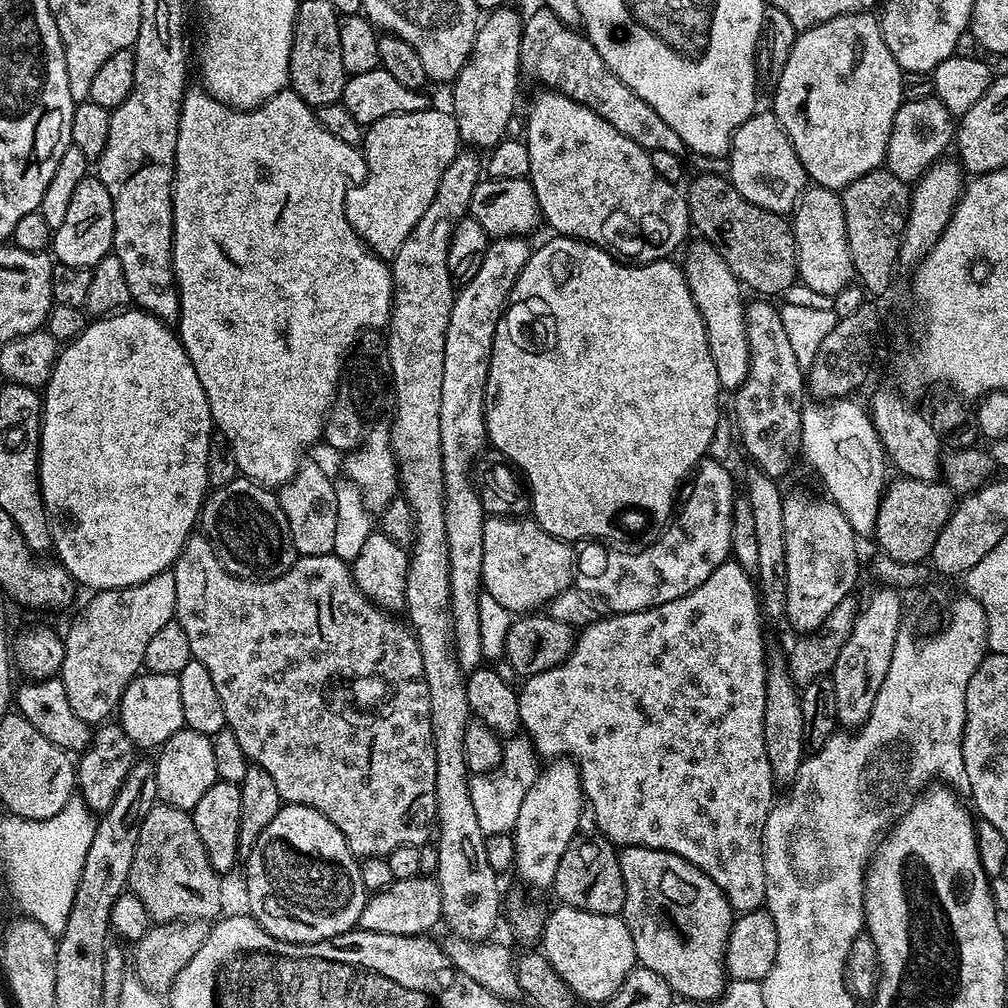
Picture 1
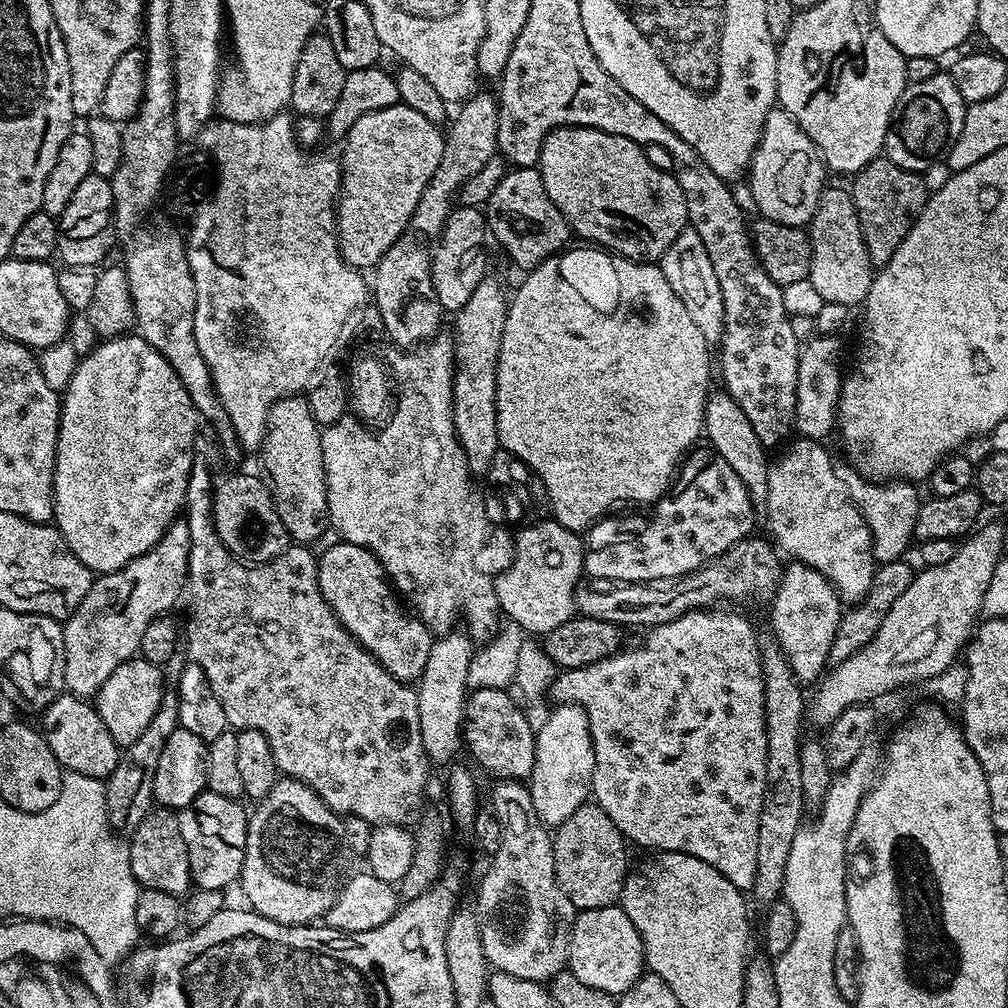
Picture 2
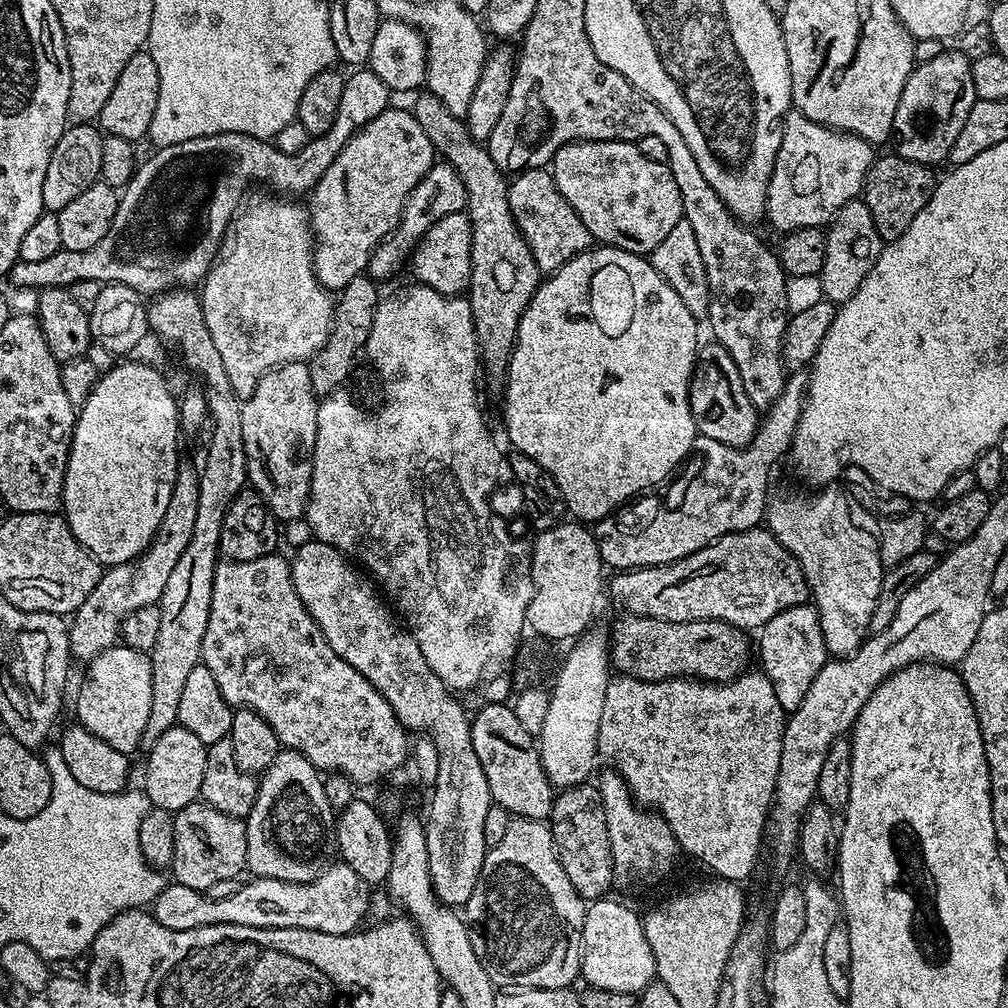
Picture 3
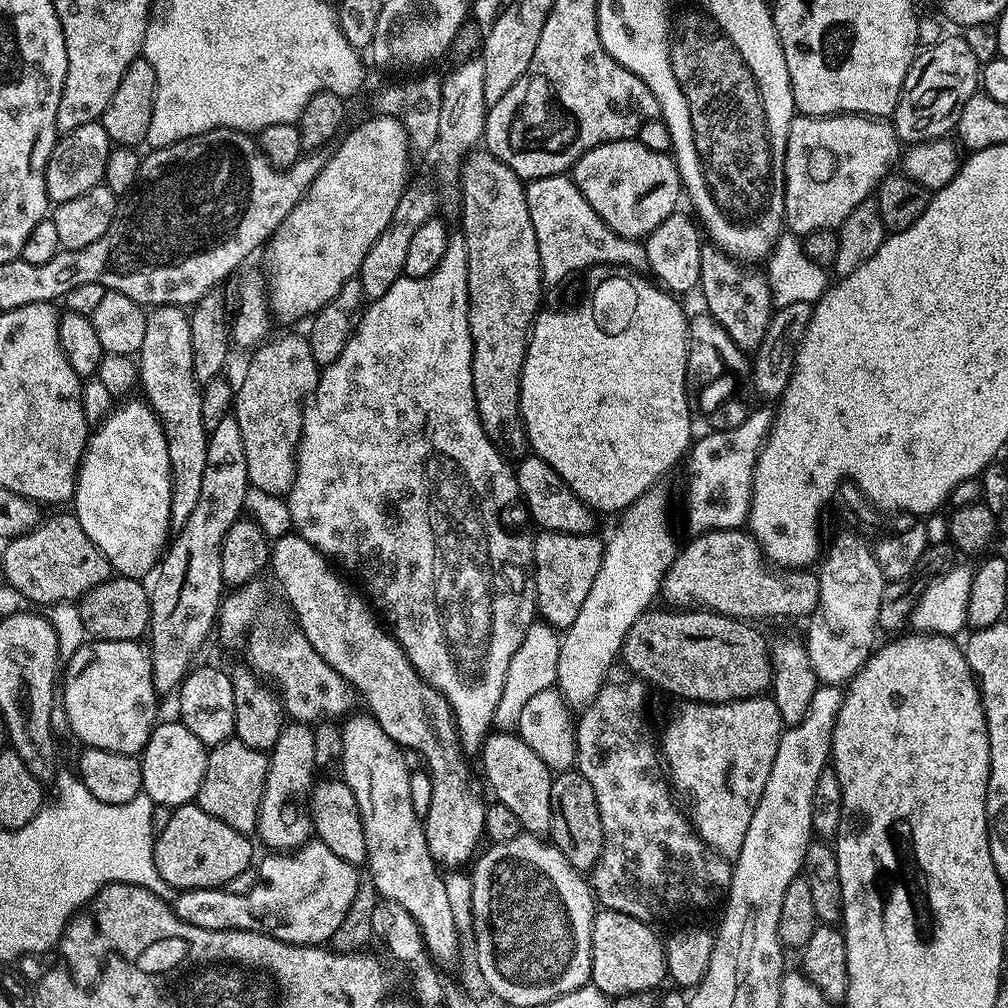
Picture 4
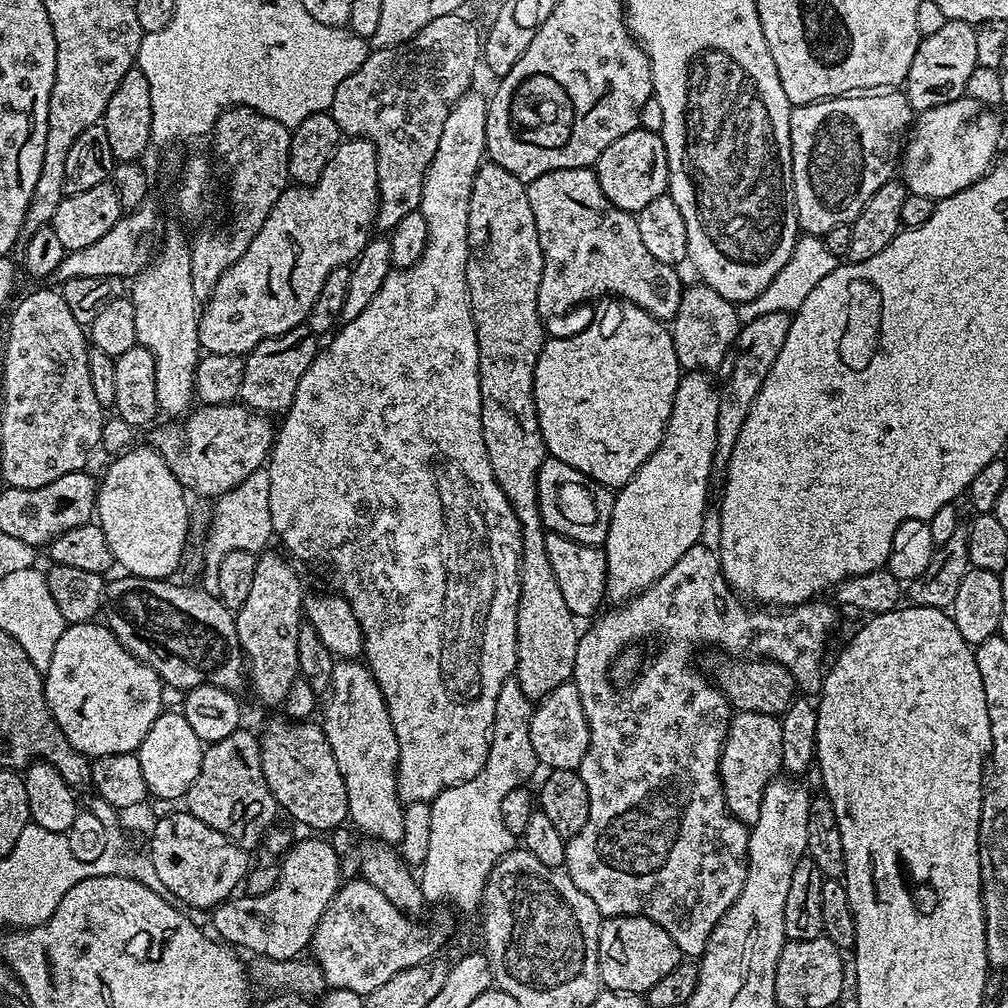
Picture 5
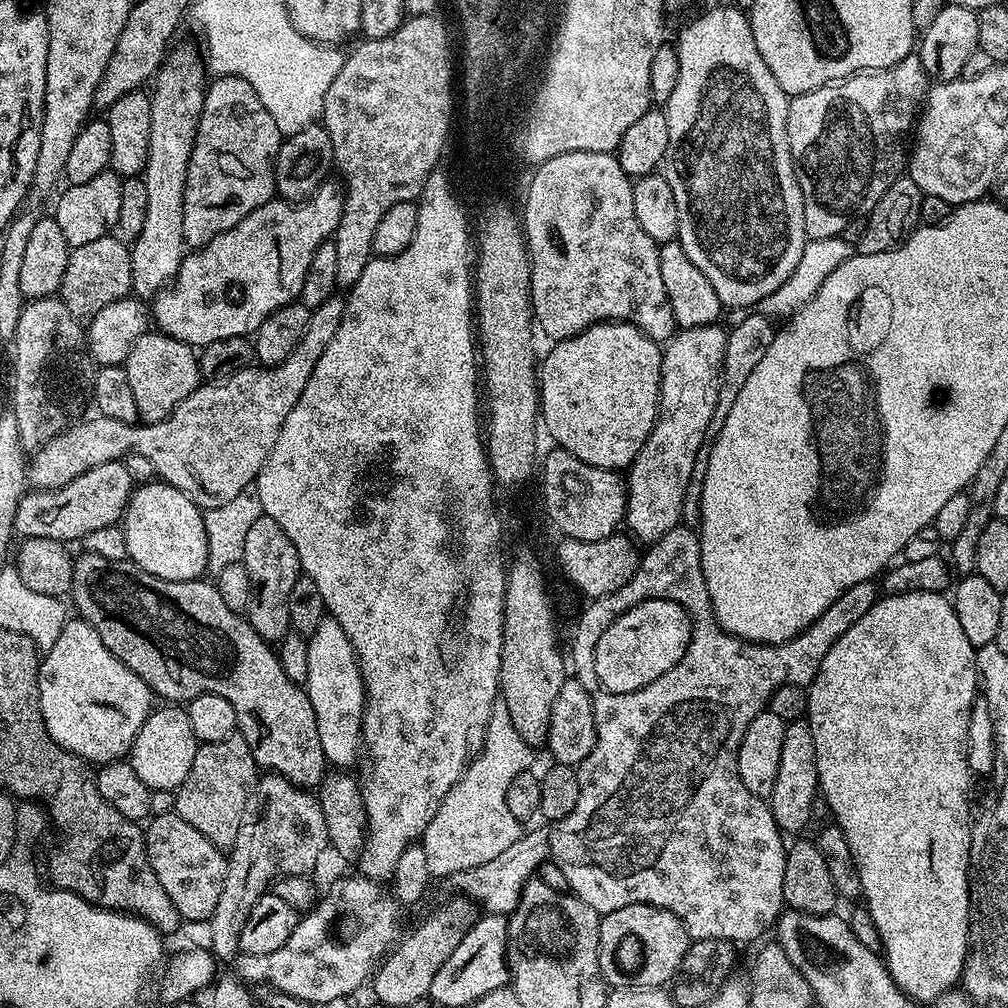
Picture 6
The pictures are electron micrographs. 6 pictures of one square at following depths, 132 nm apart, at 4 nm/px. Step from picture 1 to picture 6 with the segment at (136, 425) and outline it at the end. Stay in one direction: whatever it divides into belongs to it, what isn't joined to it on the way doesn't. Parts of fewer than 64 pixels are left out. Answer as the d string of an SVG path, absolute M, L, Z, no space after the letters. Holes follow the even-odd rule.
M144 482L133 491L122 517L128 559L160 580L198 580L205 575L205 513L182 490L163 482Z

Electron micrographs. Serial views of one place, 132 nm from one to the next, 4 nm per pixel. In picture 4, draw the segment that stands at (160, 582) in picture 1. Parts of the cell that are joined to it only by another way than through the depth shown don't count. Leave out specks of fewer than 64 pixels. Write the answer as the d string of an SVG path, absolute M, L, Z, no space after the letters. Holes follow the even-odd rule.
M161 304L153 307L146 318L146 338L142 338L142 346L138 353L138 367L140 369L139 387L144 388L143 399L149 408L160 419L162 430L166 434L166 450L170 454L170 514L171 527L178 530L190 518L199 495L202 494L202 474L206 470L206 446L208 445L209 431L202 422L202 384L196 380L192 369L192 356L190 346L189 313L183 307L175 304Z

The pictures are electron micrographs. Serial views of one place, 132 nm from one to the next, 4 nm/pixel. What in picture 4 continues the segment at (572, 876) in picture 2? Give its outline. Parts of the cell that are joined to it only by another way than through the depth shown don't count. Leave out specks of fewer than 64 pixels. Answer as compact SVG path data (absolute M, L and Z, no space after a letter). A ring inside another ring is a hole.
M579 770L558 772L553 775L550 790L550 806L552 807L552 831L550 840L563 852L564 857L581 874L595 868L596 859L604 845L602 834L602 818L598 814L598 802L594 798L594 786L586 782Z

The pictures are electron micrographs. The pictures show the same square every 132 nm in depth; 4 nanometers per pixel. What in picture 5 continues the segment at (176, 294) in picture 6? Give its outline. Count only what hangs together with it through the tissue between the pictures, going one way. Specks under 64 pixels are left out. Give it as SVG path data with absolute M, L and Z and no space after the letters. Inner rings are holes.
M345 139L336 147L330 162L326 162L326 170L322 170L322 178L317 184L284 189L278 202L274 202L266 222L262 222L262 226L252 233L246 254L242 254L242 258L238 258L238 262L234 262L234 266L218 278L218 286L214 286L198 316L201 349L214 355L243 357L266 338L305 323L318 293L322 291L322 282L326 282L326 274L335 268L351 265L367 246L379 204L380 179L375 146L369 140Z

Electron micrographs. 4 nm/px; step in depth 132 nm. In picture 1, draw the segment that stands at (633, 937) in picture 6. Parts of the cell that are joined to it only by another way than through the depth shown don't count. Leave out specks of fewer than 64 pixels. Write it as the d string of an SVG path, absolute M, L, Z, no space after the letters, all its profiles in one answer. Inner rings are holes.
M560 904L551 913L547 913L544 922L544 932L538 941L542 955L548 964L556 971L558 978L566 982L568 989L576 996L577 1001L589 1000L596 1006L603 1005L622 986L626 974L637 967L634 939L631 938L627 923L620 916L606 914L590 914L586 910L578 910L569 904Z

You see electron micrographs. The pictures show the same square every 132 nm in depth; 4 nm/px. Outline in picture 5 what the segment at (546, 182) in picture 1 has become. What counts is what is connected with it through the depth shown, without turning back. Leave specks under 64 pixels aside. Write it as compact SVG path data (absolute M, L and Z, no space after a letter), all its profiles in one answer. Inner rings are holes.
M642 127L630 130L630 134L622 134L618 142L610 142L610 146L602 150L594 171L598 186L602 186L602 194L606 194L614 206L633 214L642 211L668 190L668 159L663 135Z

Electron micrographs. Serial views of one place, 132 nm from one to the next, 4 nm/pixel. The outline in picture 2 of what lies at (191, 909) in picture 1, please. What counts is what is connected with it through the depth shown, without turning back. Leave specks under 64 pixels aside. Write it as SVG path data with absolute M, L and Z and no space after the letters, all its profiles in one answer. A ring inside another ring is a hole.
M163 806L153 807L151 812L142 818L140 825L131 829L132 840L127 841L130 850L130 870L134 870L134 878L139 882L141 889L162 890L166 894L180 898L193 887L190 874L190 858L186 854L186 842L182 842L182 830L180 829L180 817L175 811Z

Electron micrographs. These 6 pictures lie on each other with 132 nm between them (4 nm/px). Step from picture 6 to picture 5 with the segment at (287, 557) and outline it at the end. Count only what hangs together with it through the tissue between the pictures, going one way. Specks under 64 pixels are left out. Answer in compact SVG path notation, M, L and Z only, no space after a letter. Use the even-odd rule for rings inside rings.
M276 552L257 555L254 583L241 608L235 609L238 642L244 651L246 680L252 692L264 704L283 705L290 686L300 676L298 662L298 632L306 592L300 589L300 576Z

